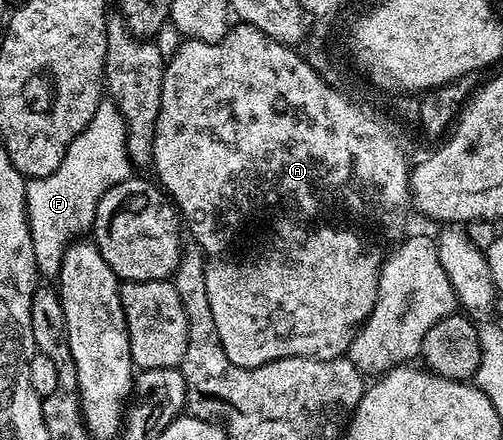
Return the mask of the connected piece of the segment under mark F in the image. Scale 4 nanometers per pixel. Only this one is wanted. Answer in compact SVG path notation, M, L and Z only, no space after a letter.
M104 99L99 103L92 123L88 123L88 127L84 127L84 131L80 131L80 135L76 135L76 139L72 139L60 167L56 167L56 171L52 171L52 175L35 177L26 182L26 214L30 220L30 234L39 274L46 276L47 273L50 276L47 278L57 278L66 248L75 239L81 238L85 234L82 233L85 229L87 232L93 226L96 207L100 203L104 191L108 191L108 187L126 180L131 173L130 156L126 150L126 124L122 116L118 114L114 102Z

